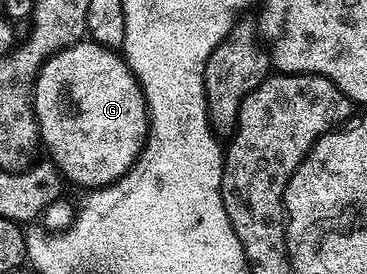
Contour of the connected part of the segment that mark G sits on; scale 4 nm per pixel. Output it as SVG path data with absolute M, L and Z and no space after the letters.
M89 38L60 50L42 65L34 84L34 113L41 143L50 151L49 159L67 181L70 179L79 184L82 190L104 188L129 172L146 145L150 126L138 77L115 49L95 44Z

